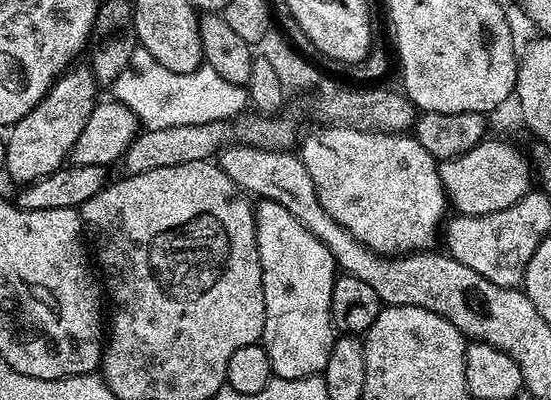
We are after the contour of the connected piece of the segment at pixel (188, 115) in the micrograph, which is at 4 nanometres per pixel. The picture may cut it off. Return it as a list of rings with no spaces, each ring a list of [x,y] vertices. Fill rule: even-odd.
[[[138,46],[129,64],[110,88],[113,99],[132,109],[145,129],[168,129],[180,125],[200,125],[212,121],[231,121],[248,106],[247,89],[228,82],[216,70],[203,64],[191,74],[167,70],[148,50]],[[246,107],[246,108],[245,108]]]

